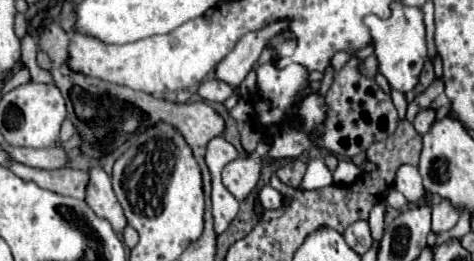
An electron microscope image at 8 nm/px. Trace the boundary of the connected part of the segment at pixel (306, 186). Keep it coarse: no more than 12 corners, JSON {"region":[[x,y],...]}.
{"region":[[309,160],[297,190],[317,190],[333,184],[325,162]]}

